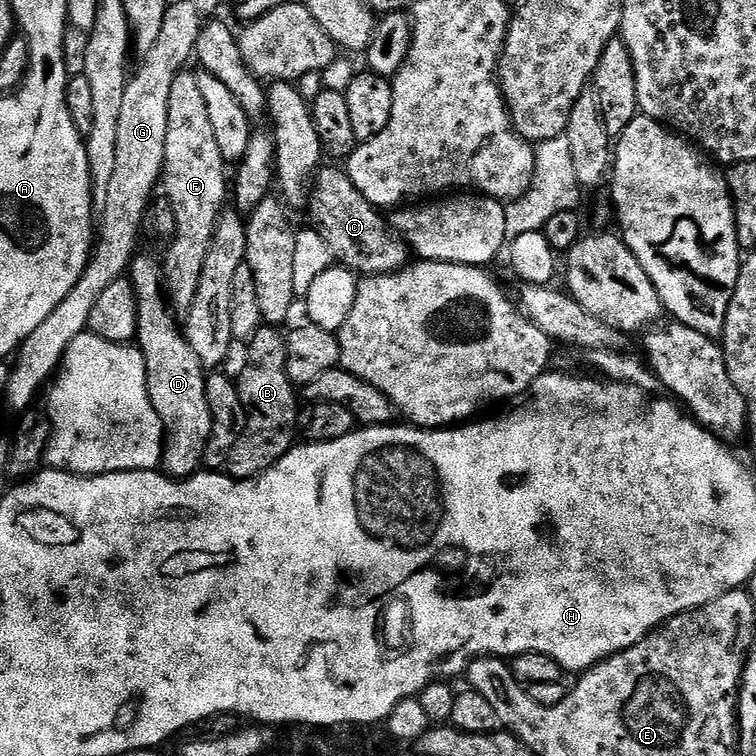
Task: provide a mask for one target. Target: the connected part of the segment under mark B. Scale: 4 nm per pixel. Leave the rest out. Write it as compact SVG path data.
M261 326L255 336L247 341L248 361L241 376L235 379L236 389L242 398L248 421L244 424L242 438L230 453L227 475L236 480L253 480L258 474L270 470L297 443L296 423L301 423L302 412L296 405L298 392L286 370L286 336L276 326Z

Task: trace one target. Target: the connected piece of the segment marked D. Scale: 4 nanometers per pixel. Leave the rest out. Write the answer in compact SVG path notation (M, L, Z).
M137 255L132 261L130 279L138 298L138 330L135 343L146 362L146 386L150 394L150 402L154 410L158 410L158 418L164 427L164 458L162 468L167 475L173 478L187 478L201 471L204 463L206 442L210 438L210 402L206 402L206 369L203 362L190 350L188 340L185 338L181 325L176 324L177 317L170 307L166 295L164 273L159 259L152 256Z

